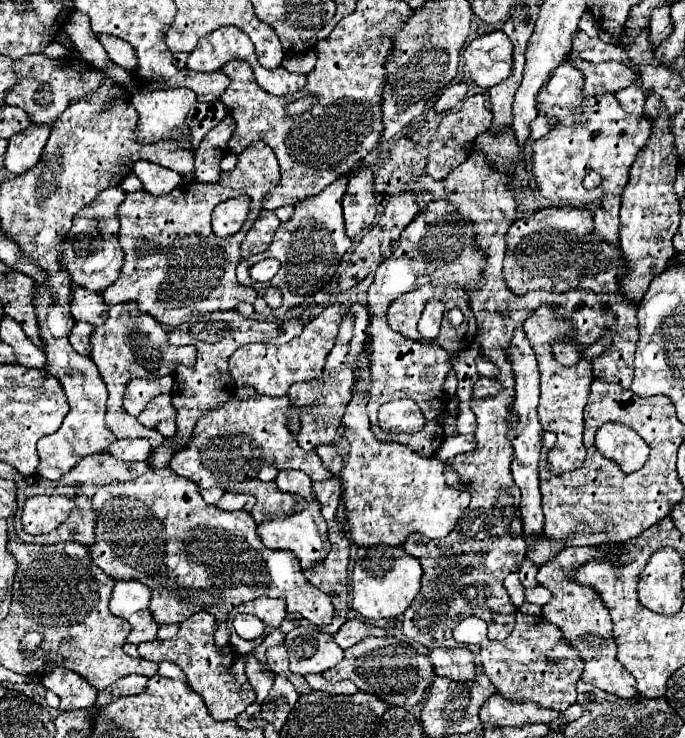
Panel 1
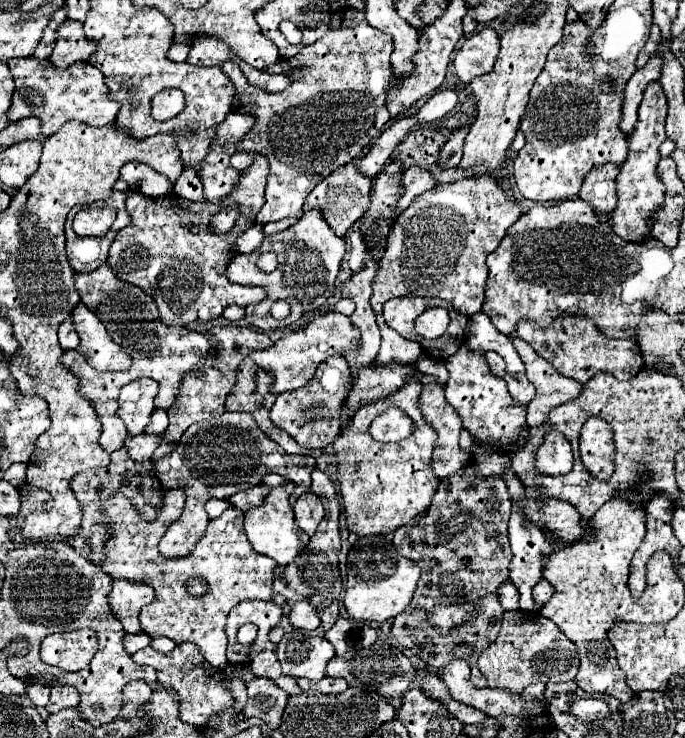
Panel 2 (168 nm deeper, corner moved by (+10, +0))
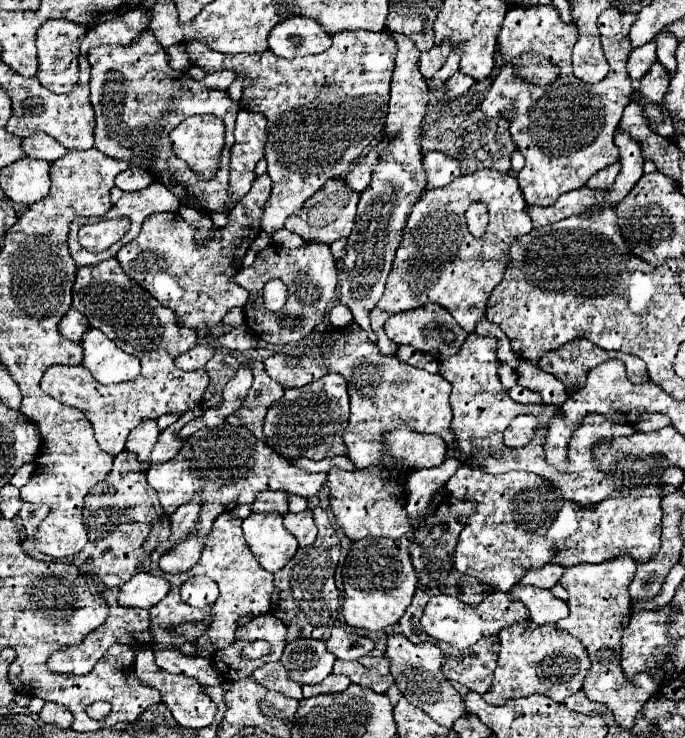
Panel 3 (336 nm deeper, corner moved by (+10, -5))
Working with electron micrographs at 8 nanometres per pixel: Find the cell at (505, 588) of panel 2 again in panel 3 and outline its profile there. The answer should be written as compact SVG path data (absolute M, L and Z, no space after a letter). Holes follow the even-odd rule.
M495 591L485 601L481 601L479 605L467 605L463 601L449 597L449 595L439 595L427 603L423 617L421 617L421 627L435 641L447 643L455 649L467 649L473 643L477 643L481 637L497 635L501 627L517 623L521 619L527 619L527 607L521 601L513 599L511 593Z

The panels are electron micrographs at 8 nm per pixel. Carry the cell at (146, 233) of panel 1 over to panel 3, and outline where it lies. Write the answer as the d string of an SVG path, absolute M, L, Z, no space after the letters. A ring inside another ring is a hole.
M265 173L253 181L245 199L229 211L229 223L205 243L195 241L195 227L179 213L149 215L143 221L139 237L119 249L117 261L129 279L141 283L141 287L147 289L163 307L169 307L175 313L179 327L199 333L209 331L219 325L233 307L243 307L247 303L247 291L231 283L231 279L235 271L241 269L249 245L261 231L259 217L269 193L271 179Z

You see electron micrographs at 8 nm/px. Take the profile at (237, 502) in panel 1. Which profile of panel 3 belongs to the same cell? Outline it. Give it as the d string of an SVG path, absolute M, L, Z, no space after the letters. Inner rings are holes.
M261 491L257 499L251 503L253 513L269 513L269 511L281 511L287 513L287 493L285 491Z

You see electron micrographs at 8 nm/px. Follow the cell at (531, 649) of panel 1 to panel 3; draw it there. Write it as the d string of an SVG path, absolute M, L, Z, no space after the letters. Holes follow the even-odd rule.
M531 619L513 623L499 631L501 651L497 667L493 673L493 685L483 695L487 703L503 703L513 697L529 697L533 693L543 693L553 701L563 701L581 689L583 677L589 669L589 657L579 639L569 633L557 631L555 625L535 625Z

